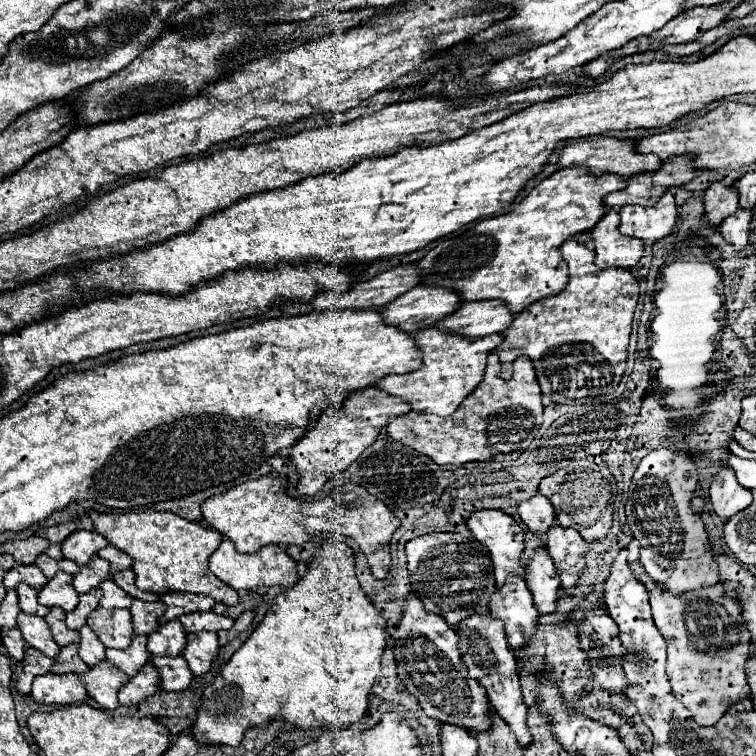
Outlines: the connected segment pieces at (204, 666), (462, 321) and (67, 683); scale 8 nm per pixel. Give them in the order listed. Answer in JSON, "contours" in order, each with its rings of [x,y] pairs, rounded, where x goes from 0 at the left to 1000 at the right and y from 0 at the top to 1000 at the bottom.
{"contours":[[[[265,835],[249,840],[249,851],[241,866],[249,874],[249,882],[257,893],[270,893],[278,885],[280,872],[288,866],[288,858],[288,840],[280,835]]],[[[661,396],[646,401],[614,401],[608,411],[585,422],[577,435],[593,440],[611,440],[616,446],[643,446],[651,440],[667,440],[680,425],[680,414],[672,411]]],[[[61,890],[45,898],[42,922],[50,930],[66,933],[98,933],[116,925],[116,914],[103,893],[71,893]]]]}

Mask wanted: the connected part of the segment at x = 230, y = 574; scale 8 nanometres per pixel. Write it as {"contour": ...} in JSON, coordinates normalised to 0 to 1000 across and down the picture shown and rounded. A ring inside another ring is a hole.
{"contour":[[[296,710],[291,724],[278,734],[278,755],[312,782],[331,782],[344,774],[373,774],[373,776],[386,776],[394,769],[394,755],[389,739],[381,737],[378,729],[373,729],[368,721],[349,721],[339,731],[315,731],[310,726],[310,718]]]}

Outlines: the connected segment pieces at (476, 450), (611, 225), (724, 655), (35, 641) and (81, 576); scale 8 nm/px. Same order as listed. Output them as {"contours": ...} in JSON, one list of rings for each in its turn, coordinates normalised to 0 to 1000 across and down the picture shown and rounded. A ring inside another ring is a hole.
{"contours":[[[[656,464],[651,470],[646,470],[646,485],[643,485],[643,496],[640,504],[635,507],[635,512],[630,512],[630,517],[624,522],[619,522],[619,528],[614,528],[614,533],[603,541],[603,546],[598,546],[595,552],[577,552],[577,549],[561,549],[561,546],[540,546],[532,552],[519,554],[519,560],[513,560],[511,570],[519,581],[545,591],[548,597],[569,604],[574,612],[579,615],[614,615],[619,610],[661,610],[661,602],[672,602],[672,599],[690,599],[698,594],[696,583],[706,583],[712,575],[712,567],[717,562],[717,517],[709,501],[709,491],[704,485],[701,475],[683,475],[680,478],[680,501],[677,504],[667,504],[661,499],[661,478]]],[[[804,276],[794,295],[783,303],[788,321],[788,353],[791,356],[836,356],[852,340],[852,321],[847,316],[831,316],[817,306],[820,290],[812,276]]],[[[868,771],[857,774],[857,782],[868,787],[873,803],[865,803],[865,824],[884,848],[884,880],[892,919],[913,938],[923,959],[944,959],[960,938],[984,925],[992,917],[987,901],[987,869],[992,853],[992,837],[981,819],[981,803],[974,792],[958,787],[958,771],[944,776],[913,782],[902,787],[884,787]],[[886,795],[894,795],[892,803]],[[913,811],[913,827],[905,816]]],[[[26,811],[24,813],[24,832],[29,835],[29,840],[32,840],[32,845],[34,845],[37,853],[48,856],[50,861],[56,861],[58,866],[63,866],[69,872],[77,869],[79,856],[69,845],[69,837],[63,835],[63,827],[58,824],[56,816]]],[[[124,734],[103,761],[98,761],[98,779],[108,787],[116,784],[119,779],[130,776],[138,766],[146,763],[146,745],[130,734]]]]}

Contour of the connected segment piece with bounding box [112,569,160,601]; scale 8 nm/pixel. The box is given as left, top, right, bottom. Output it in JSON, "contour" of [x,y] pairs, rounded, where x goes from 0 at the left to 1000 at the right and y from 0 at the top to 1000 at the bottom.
{"contour":[[[167,753],[167,755],[159,755],[153,761],[148,761],[148,766],[153,769],[153,774],[159,774],[172,790],[177,792],[185,792],[185,795],[206,795],[212,792],[212,787],[206,784],[196,784],[196,782],[185,782],[180,774],[177,774],[177,755],[175,753]]]}

